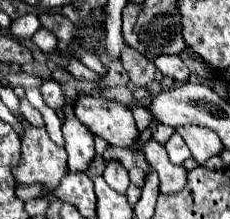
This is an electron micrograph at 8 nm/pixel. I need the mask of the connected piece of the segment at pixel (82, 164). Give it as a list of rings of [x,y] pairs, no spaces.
[[[66,97],[62,111],[66,113],[66,121],[62,125],[64,133],[64,149],[68,153],[68,173],[86,173],[90,163],[94,161],[94,139],[92,131],[86,125],[80,125],[72,113],[74,97]]]

